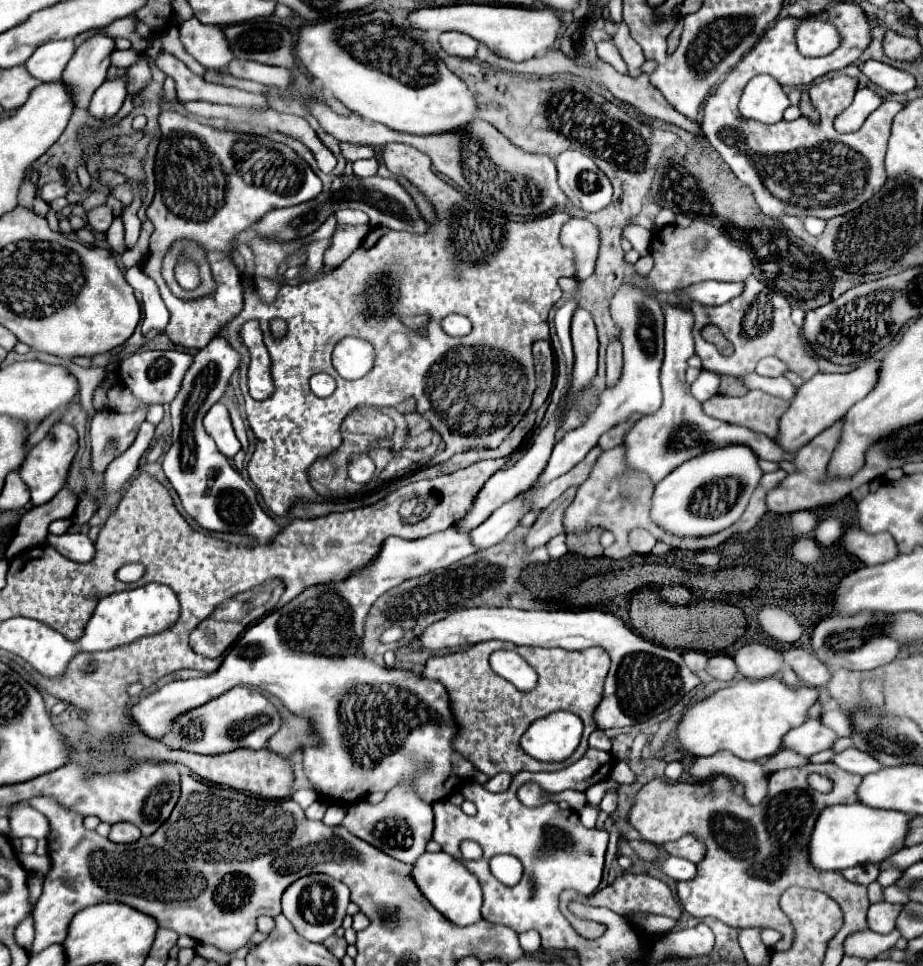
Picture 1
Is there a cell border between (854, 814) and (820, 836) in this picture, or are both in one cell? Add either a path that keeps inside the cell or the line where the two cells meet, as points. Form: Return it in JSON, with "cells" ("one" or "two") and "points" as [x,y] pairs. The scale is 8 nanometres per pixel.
{"cells":"one","points":[[837,831]]}

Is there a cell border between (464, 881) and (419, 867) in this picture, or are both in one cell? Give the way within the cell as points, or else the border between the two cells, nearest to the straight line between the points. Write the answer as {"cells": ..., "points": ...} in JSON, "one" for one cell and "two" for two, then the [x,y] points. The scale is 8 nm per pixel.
{"cells":"one","points":[[442,874]]}

